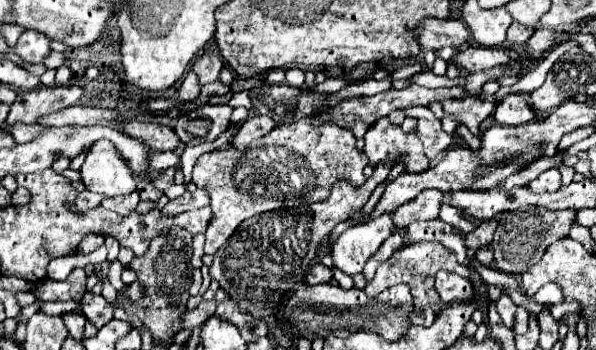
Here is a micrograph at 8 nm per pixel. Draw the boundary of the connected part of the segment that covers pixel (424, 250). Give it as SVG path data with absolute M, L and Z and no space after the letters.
M420 241L420 243L414 243L414 245L408 245L404 247L400 253L394 253L394 257L390 257L390 261L386 261L386 265L378 267L374 279L366 285L366 293L368 295L378 295L382 293L384 289L392 287L392 285L398 285L398 283L404 283L410 287L412 295L414 295L414 313L410 315L412 319L412 325L422 325L422 327L430 327L438 313L442 311L443 303L441 302L440 296L434 287L434 275L438 269L446 269L446 271L454 271L462 277L470 277L470 269L462 263L456 261L456 255L446 249L442 243L438 241Z

